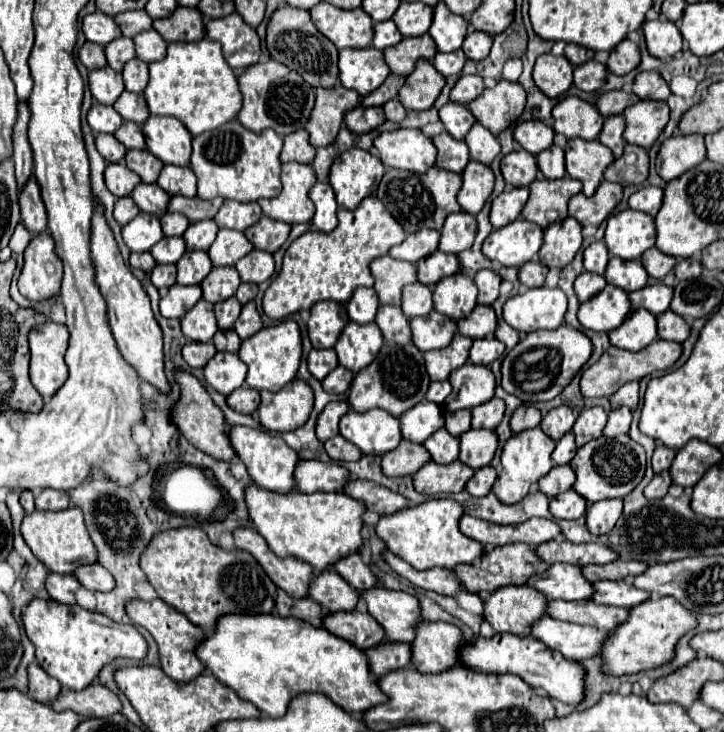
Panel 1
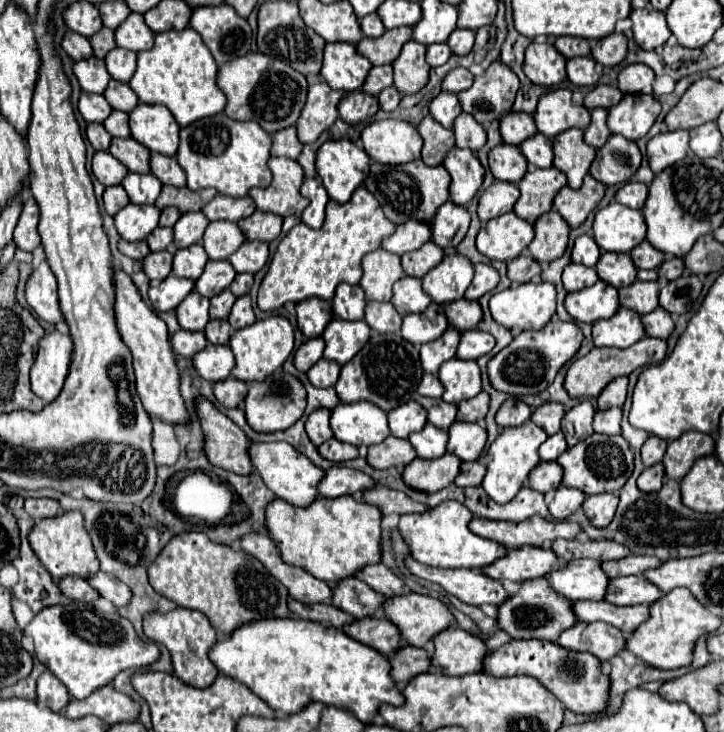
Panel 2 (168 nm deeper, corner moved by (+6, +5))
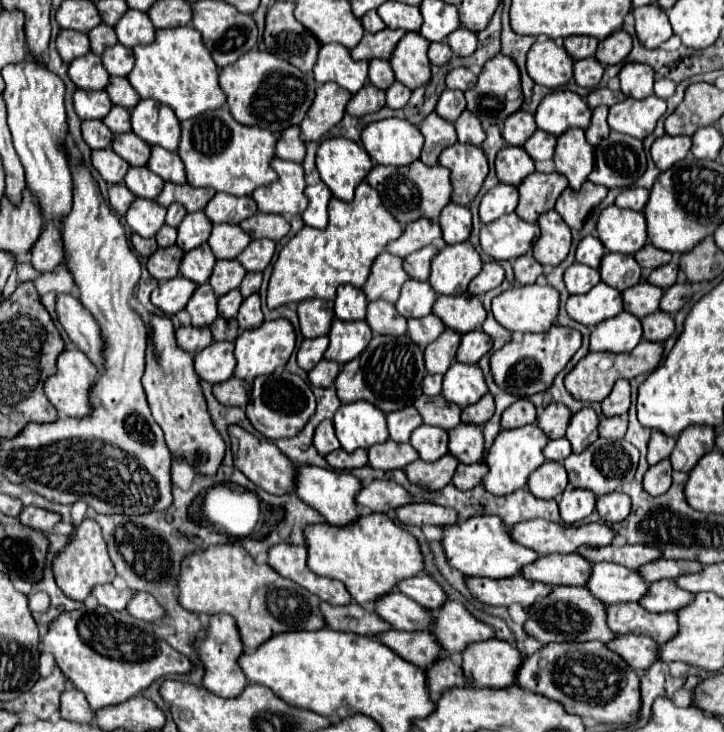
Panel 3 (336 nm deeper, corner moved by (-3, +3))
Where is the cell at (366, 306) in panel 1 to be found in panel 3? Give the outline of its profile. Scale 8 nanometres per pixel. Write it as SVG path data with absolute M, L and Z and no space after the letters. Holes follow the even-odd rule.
M343 284L335 298L335 316L339 320L365 320L367 298L361 288Z

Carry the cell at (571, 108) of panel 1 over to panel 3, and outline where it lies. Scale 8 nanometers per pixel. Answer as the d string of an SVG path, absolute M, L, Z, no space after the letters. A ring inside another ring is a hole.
M569 90L549 92L535 110L535 124L553 136L561 136L567 128L587 128L591 110L585 100Z

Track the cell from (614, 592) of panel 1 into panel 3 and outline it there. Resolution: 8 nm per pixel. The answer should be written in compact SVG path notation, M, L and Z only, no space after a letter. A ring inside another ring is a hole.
M659 580L649 586L647 596L639 602L649 612L677 612L691 604L695 594L679 588L673 580Z

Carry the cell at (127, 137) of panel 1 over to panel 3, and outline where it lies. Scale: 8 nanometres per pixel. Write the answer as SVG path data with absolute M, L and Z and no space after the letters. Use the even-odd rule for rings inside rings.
M113 106L111 112L103 118L103 124L113 132L113 134L123 134L131 132L131 122L129 122L129 110L123 106Z

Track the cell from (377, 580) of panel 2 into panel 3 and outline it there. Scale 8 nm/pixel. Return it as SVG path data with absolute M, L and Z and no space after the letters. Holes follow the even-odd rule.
M415 576L411 580L403 580L399 590L431 610L439 610L447 600L445 590L429 576Z

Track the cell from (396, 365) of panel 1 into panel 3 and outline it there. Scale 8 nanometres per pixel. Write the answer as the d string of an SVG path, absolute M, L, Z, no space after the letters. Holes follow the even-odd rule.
M375 334L367 348L351 362L347 362L339 376L335 378L335 390L341 402L367 400L375 404L385 414L411 406L413 400L421 394L421 380L425 376L423 352L407 336L381 336Z

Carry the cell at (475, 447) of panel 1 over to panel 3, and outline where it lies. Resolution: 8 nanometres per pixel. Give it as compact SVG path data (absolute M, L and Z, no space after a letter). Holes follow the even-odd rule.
M459 424L449 430L449 454L463 464L473 464L483 456L483 430L477 424Z

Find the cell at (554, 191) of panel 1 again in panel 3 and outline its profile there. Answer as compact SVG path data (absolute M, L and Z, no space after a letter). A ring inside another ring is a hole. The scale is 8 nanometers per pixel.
M533 172L519 184L519 204L515 214L519 214L525 222L537 222L543 212L553 210L559 194L567 186L567 178L559 172Z

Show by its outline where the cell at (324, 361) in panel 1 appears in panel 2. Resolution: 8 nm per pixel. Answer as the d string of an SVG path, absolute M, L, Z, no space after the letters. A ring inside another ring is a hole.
M322 338L306 340L294 354L294 366L300 372L308 372L322 358L322 352L324 352L324 340Z

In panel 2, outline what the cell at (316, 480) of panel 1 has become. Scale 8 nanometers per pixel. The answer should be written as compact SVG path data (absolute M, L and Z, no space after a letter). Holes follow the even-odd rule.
M332 466L324 472L324 478L318 482L318 492L320 496L326 496L326 498L338 498L344 494L354 496L372 486L374 482L370 476L346 466Z

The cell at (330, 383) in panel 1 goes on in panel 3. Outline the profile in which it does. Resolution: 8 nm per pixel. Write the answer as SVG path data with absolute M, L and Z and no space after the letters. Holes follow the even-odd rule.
M321 360L311 372L309 372L309 382L313 386L321 386L321 388L327 388L327 386L333 386L335 382L335 376L339 374L339 364L331 362L331 360Z

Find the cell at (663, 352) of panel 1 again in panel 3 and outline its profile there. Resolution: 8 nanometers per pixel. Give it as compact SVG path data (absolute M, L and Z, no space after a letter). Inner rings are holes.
M641 340L633 348L633 352L629 352L629 354L617 354L615 356L615 354L607 354L607 352L605 354L603 352L591 352L583 360L579 360L579 364L565 376L565 388L569 390L569 394L575 400L601 402L611 392L615 380L619 380L619 378L631 380L637 374L655 370L659 360L661 360L661 354L663 354L663 346L657 342L647 342L647 340Z

